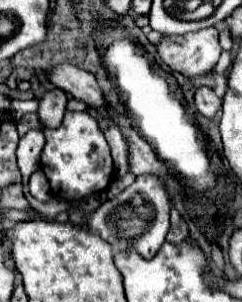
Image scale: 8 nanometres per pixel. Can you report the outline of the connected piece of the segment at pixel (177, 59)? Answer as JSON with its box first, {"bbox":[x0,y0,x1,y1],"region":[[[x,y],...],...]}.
{"bbox":[158,27,222,77],"region":[[[216,27],[188,33],[180,43],[172,41],[170,37],[164,37],[158,43],[158,53],[162,61],[174,71],[180,71],[188,77],[212,71],[218,63],[220,51],[222,47],[218,45]]]}

